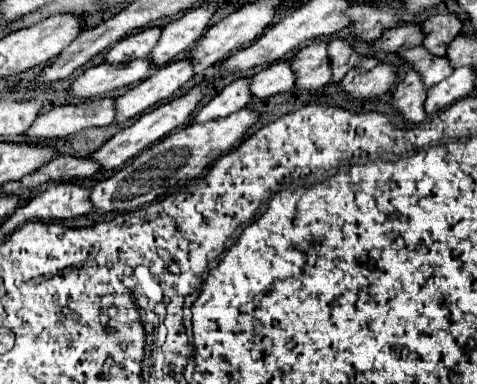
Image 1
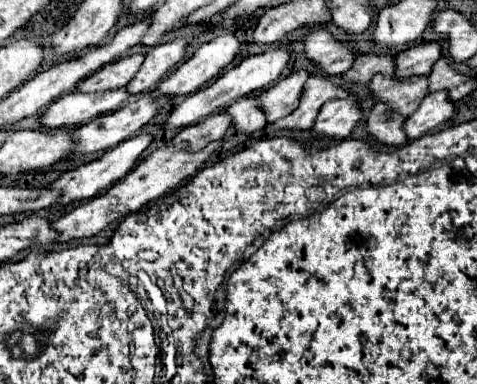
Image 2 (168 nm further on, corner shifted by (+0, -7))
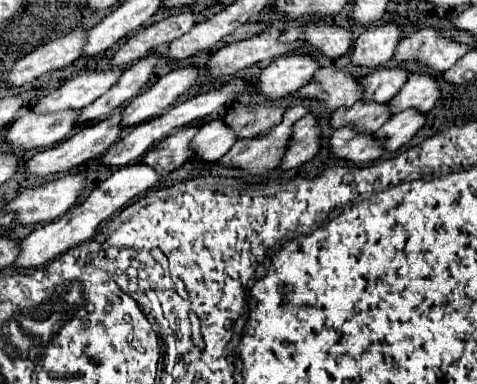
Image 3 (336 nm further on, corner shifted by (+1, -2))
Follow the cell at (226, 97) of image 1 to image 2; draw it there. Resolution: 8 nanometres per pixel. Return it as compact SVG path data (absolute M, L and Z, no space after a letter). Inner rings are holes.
M219 111L219 113L213 113L209 117L205 117L201 123L197 125L189 125L189 127L183 127L173 139L171 139L171 145L175 143L181 143L181 141L187 141L189 143L189 149L191 151L197 151L201 149L203 145L207 145L209 141L215 141L215 139L221 139L225 137L225 133L229 131L231 127L231 115L227 111Z

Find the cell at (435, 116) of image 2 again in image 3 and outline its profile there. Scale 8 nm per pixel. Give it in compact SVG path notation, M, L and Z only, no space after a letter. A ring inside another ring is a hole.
M404 110L404 114L394 114L378 132L376 140L380 140L382 148L388 152L396 152L404 146L426 122L424 114L416 114L416 110Z

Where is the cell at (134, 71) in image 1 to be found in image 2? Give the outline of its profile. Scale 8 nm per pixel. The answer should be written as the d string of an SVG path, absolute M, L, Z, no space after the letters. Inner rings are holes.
M125 87L107 89L97 93L81 93L73 91L57 99L41 117L43 127L77 127L87 123L97 115L105 115L117 111L127 103L131 93Z

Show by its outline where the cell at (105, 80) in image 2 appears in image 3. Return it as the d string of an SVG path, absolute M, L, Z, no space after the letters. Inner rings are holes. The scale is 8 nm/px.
M110 68L106 72L86 72L68 82L64 82L58 90L40 96L36 106L32 108L36 114L50 114L60 110L78 110L100 98L108 88L120 78L122 70Z

